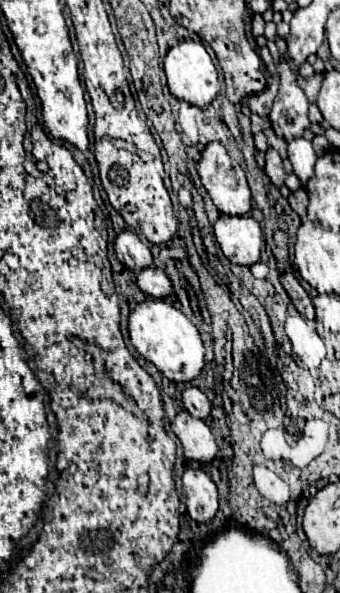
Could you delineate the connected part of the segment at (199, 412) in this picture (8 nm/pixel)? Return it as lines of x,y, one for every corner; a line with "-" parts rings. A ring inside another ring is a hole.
187,386
185,392
183,392
183,404
185,404
185,410
195,416
195,418
201,418
205,420
211,412
211,402
207,400
207,396
195,388
195,386

